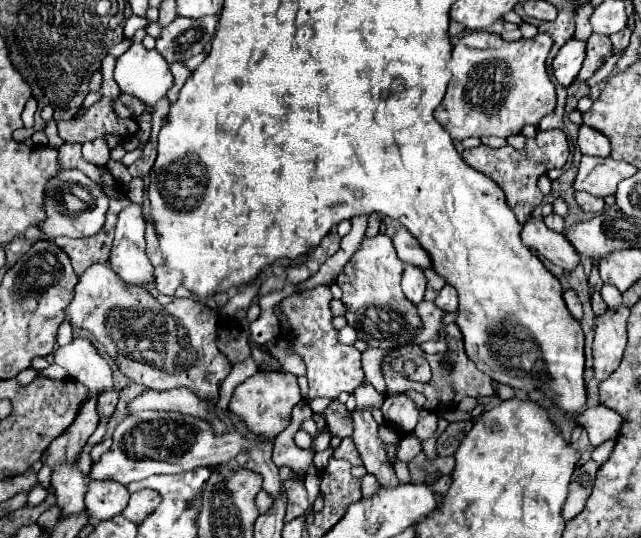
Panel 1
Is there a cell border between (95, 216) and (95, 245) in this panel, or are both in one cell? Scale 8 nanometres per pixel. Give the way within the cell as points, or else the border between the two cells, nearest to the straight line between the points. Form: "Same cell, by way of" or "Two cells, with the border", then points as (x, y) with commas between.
Two cells, with the border (55, 240), (58, 237), (79, 239), (97, 234), (104, 226), (110, 199)

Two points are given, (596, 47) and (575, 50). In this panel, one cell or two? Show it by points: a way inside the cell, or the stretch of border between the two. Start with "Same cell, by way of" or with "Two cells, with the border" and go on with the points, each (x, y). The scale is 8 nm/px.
Two cells, with the border (576, 78), (579, 75), (579, 72), (581, 71), (583, 62), (585, 61), (587, 51), (586, 41)

